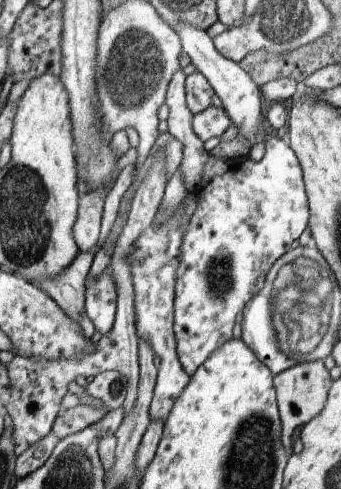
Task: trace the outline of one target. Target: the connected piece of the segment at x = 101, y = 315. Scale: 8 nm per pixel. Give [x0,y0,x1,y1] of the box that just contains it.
[84,268,117,335]

